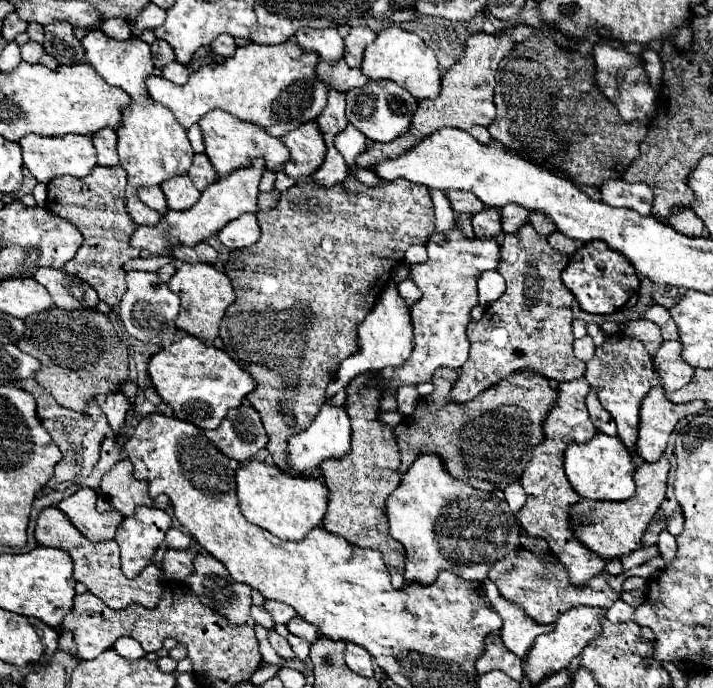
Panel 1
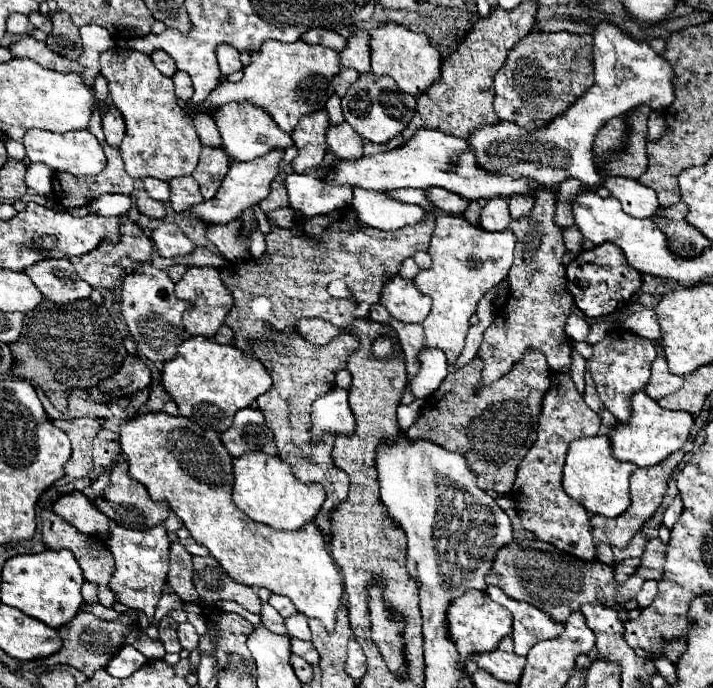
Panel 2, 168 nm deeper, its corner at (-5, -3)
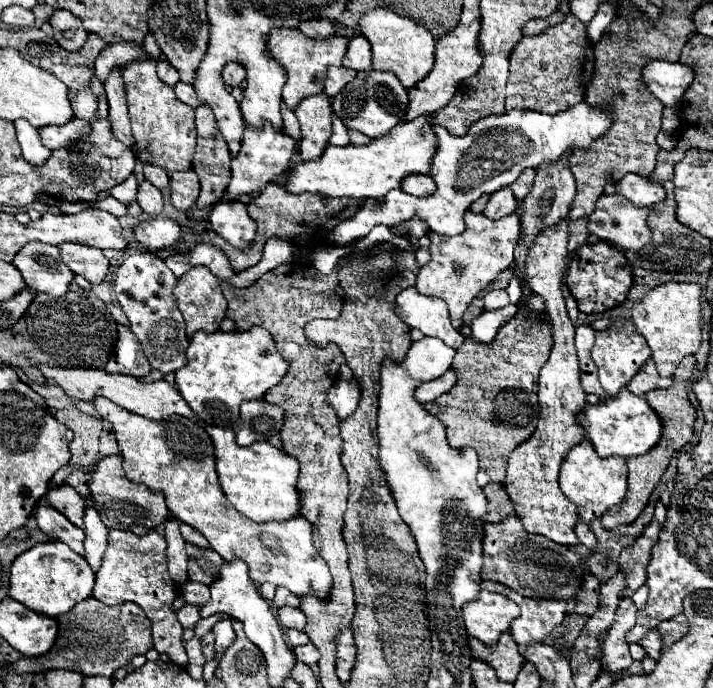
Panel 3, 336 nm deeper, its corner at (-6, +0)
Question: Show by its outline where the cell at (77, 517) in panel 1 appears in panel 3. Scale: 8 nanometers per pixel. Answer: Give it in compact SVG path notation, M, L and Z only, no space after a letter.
M59 485L49 489L45 495L47 503L57 509L61 515L65 515L75 527L83 529L83 515L85 515L85 501L71 485Z

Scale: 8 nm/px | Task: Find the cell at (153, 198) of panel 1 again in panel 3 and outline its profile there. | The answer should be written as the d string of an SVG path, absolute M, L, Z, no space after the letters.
M145 165L143 167L143 175L145 175L145 179L149 183L153 183L159 189L169 187L169 175L167 175L167 171L161 169L161 167L157 167L157 165Z

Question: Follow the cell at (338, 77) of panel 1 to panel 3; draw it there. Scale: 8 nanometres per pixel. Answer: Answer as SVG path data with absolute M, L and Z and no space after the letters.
M329 67L327 69L327 79L325 79L325 93L329 97L335 97L335 93L339 93L339 89L343 89L345 83L353 81L357 75L355 69L347 69L347 67Z

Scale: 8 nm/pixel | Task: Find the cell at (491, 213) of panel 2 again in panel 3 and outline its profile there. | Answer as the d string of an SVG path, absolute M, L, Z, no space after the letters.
M503 187L491 195L483 213L491 219L497 219L497 217L511 215L515 209L517 209L517 199L515 199L511 187Z

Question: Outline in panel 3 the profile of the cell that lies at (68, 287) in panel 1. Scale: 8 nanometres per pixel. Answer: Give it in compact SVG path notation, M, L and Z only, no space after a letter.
M27 243L15 255L13 265L23 275L29 289L37 293L51 293L55 297L67 293L69 283L73 281L71 269L61 261L55 245L45 243Z

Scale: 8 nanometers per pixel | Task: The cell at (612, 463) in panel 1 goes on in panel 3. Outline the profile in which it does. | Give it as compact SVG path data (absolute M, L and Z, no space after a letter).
M583 439L579 445L571 447L567 457L563 459L561 473L559 473L559 487L565 493L565 497L577 505L577 513L583 523L599 519L607 509L619 505L627 493L625 459L617 455L601 459L595 453L595 449L591 449L591 443Z

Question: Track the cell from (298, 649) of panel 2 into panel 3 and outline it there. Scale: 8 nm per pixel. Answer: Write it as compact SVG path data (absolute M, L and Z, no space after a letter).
M307 643L307 645L301 645L301 647L295 647L293 653L295 653L297 661L301 661L301 663L305 663L305 665L309 665L309 667L313 667L313 665L319 661L319 651L315 649L313 643Z

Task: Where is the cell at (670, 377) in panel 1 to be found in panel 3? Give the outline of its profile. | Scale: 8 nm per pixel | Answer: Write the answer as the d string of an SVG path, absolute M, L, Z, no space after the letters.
M647 361L641 371L631 379L631 383L627 385L627 389L639 397L643 397L645 393L653 391L653 389L663 389L663 387L669 387L671 385L671 379L661 379L657 369L655 369L655 363Z

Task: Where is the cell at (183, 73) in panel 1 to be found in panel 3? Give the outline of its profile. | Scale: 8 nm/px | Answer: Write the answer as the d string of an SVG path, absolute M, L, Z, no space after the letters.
M179 81L179 83L175 85L175 95L177 95L179 101L183 101L185 105L189 105L189 107L193 107L193 109L199 105L199 99L197 99L197 93L195 93L193 85L187 85L187 83Z

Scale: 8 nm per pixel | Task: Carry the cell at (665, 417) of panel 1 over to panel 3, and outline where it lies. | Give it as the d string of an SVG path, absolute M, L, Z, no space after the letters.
M627 387L617 393L617 397L607 397L605 401L591 405L587 403L583 413L577 415L579 425L585 429L585 437L591 441L599 457L635 457L647 453L661 437L661 421L655 411L645 403L645 397L633 395Z

